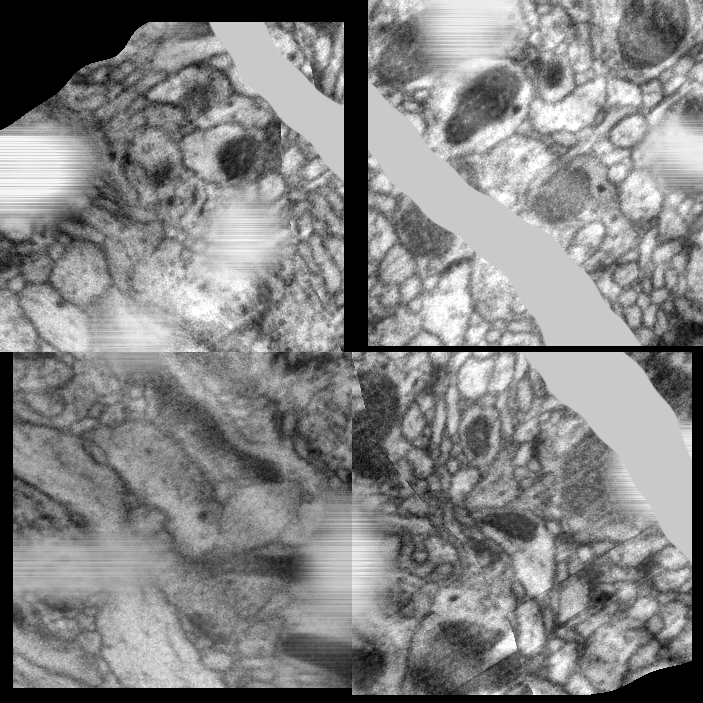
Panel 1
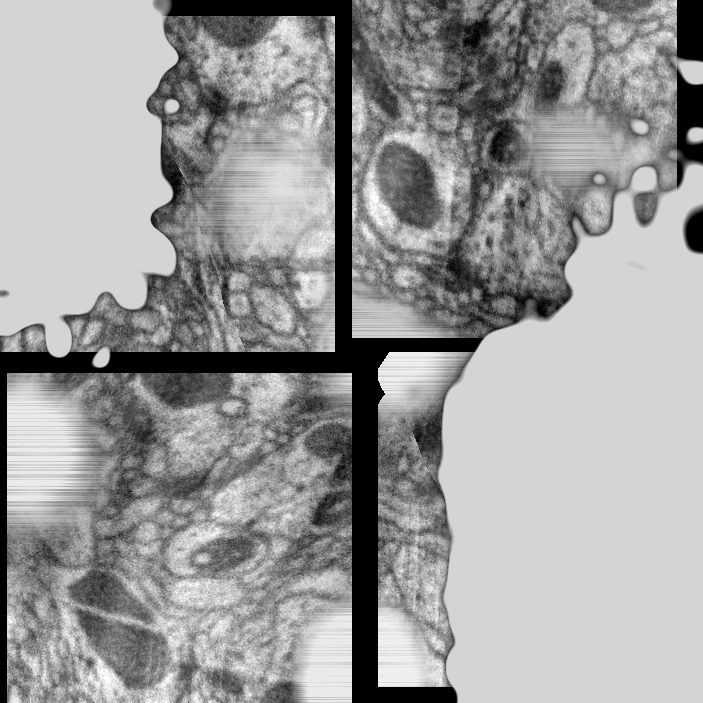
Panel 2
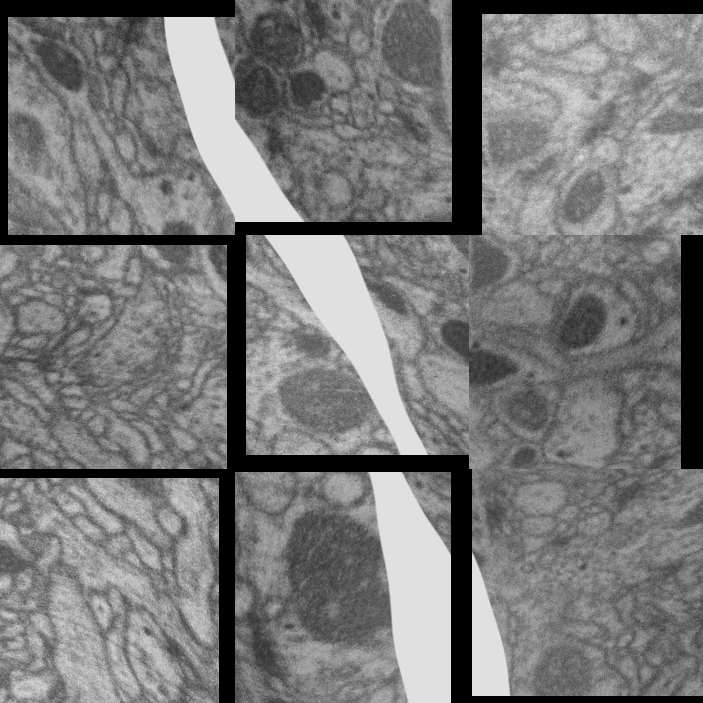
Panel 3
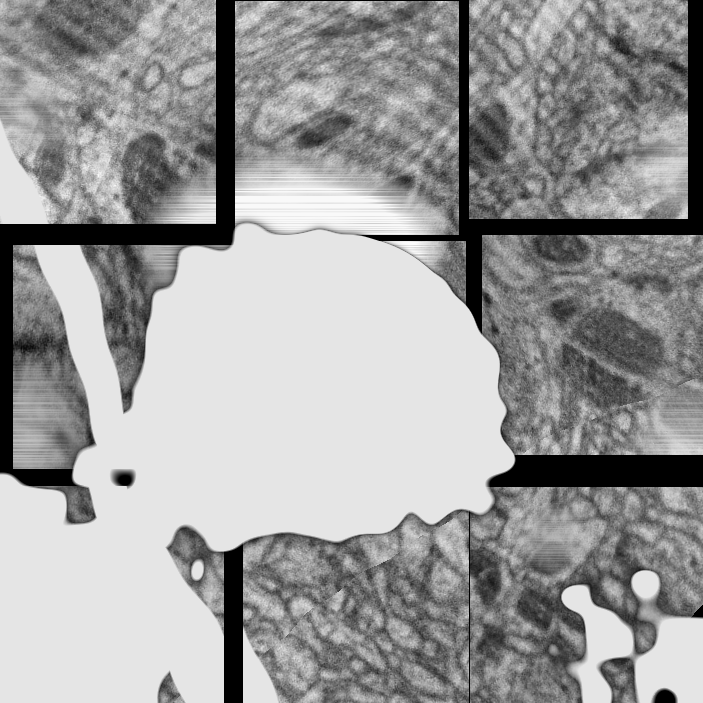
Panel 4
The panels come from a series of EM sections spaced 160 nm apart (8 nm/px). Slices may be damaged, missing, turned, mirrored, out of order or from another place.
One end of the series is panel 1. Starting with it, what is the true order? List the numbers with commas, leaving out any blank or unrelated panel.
1, 2, 3, 4

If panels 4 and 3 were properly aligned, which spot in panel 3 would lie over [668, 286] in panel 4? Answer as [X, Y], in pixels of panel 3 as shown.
[601, 112]

